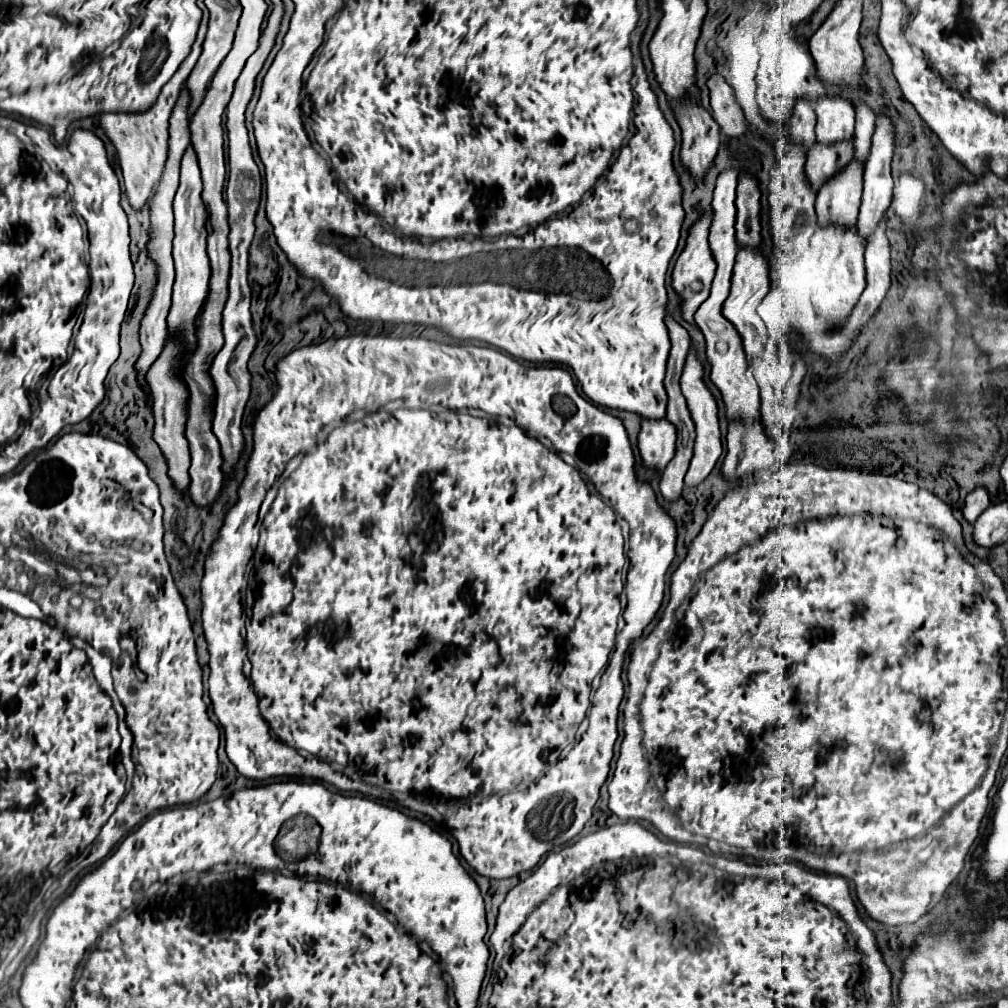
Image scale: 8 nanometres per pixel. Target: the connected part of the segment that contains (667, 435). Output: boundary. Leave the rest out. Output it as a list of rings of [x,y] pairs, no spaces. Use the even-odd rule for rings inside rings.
[[[642,420],[642,430],[638,436],[638,450],[646,466],[664,470],[674,458],[676,426],[668,420]]]

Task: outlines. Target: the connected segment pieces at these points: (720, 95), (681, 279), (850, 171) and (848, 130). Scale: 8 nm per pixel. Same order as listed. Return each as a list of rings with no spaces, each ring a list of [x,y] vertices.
[[[712,74],[706,84],[710,88],[712,116],[720,124],[722,134],[728,138],[742,136],[746,132],[746,118],[734,96],[734,88],[722,74]]]
[[[700,214],[700,218],[696,220],[696,224],[690,228],[690,234],[686,238],[686,246],[680,252],[674,272],[672,272],[672,286],[676,288],[676,292],[682,298],[682,314],[684,320],[694,324],[694,312],[698,310],[698,306],[704,302],[704,298],[708,298],[710,294],[710,284],[714,280],[714,272],[716,272],[716,262],[712,260],[712,250],[708,244],[708,228],[712,224],[712,214]]]
[[[852,160],[844,172],[836,172],[828,184],[818,188],[816,214],[820,224],[856,224],[862,198],[862,168],[862,162]]]
[[[824,96],[814,104],[818,124],[816,140],[822,144],[840,142],[854,134],[854,106],[844,96]]]

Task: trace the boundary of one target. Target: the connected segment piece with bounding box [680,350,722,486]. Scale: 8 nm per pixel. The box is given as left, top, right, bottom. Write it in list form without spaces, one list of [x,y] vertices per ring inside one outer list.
[[[690,350],[688,358],[686,358],[686,366],[684,366],[684,372],[682,372],[682,378],[680,378],[680,386],[682,386],[682,394],[688,402],[688,410],[692,414],[692,420],[696,424],[696,444],[694,444],[694,458],[690,462],[690,468],[688,468],[688,474],[684,478],[684,484],[686,486],[696,486],[700,484],[714,468],[714,464],[718,462],[718,458],[722,456],[722,440],[720,440],[720,422],[718,422],[718,404],[716,404],[716,398],[704,378],[704,366],[702,362],[698,360],[696,352]]]

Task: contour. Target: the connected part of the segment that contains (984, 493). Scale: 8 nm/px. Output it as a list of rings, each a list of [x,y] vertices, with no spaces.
[[[976,486],[968,496],[966,496],[966,508],[964,508],[964,518],[968,522],[974,522],[990,504],[990,492],[984,486]]]

